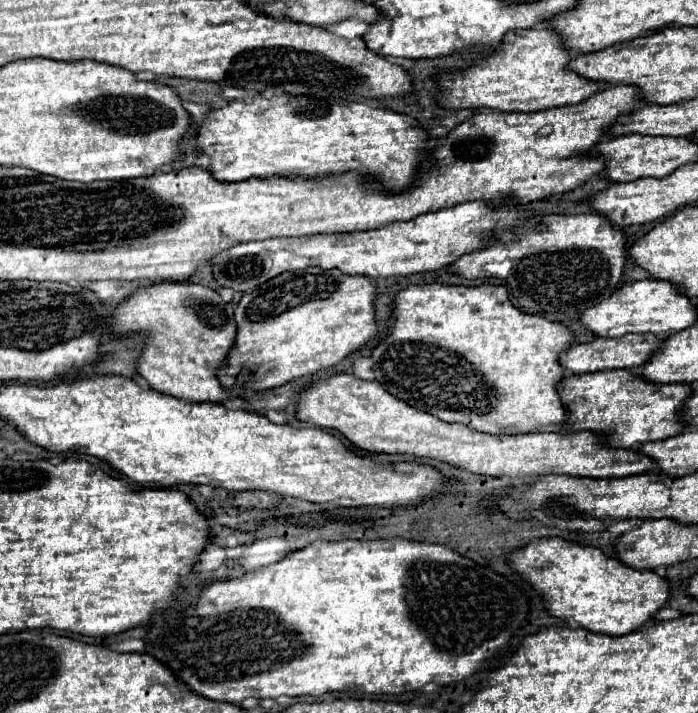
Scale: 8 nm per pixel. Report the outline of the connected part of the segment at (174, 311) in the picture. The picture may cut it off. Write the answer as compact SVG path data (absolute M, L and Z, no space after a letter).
M163 281L141 287L115 307L109 325L113 337L129 333L145 335L143 350L137 359L137 373L159 393L183 401L219 403L225 395L241 397L247 379L251 379L247 373L241 373L233 389L223 389L215 377L235 341L237 325L233 319L233 305L223 303L221 295L205 285Z

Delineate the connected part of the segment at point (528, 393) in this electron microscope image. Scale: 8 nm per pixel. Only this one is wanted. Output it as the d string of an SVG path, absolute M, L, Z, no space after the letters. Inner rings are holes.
M409 285L407 289L401 289L395 299L393 299L393 317L395 317L395 325L391 329L391 333L379 341L373 351L371 351L371 359L373 359L373 373L375 379L397 399L405 401L407 405L427 411L435 417L439 417L441 421L447 423L463 423L475 431L483 431L483 433L509 433L509 435L517 435L517 433L533 433L539 431L541 427L555 427L561 425L567 419L567 411L563 407L563 403L559 401L559 393L557 393L557 383L563 377L563 367L559 363L559 355L563 351L567 351L569 347L569 339L573 337L571 331L567 327L563 327L561 323L553 323L547 321L539 315L525 315L519 309L515 309L509 301L509 293L503 285L481 285L481 287L463 287L463 285Z

